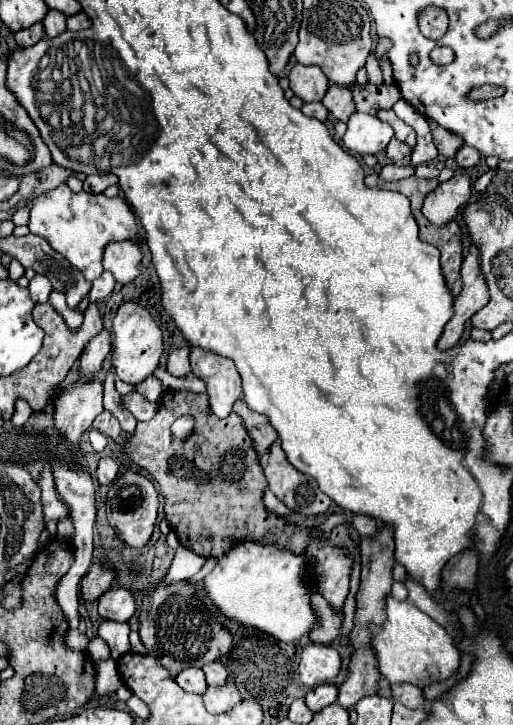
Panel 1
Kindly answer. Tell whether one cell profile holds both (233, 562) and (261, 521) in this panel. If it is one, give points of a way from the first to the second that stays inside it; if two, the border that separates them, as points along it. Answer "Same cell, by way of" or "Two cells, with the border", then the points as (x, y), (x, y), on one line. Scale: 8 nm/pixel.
Two cells, with the border (218, 560), (224, 557), (225, 553), (236, 548), (238, 544), (256, 540), (262, 544), (280, 546), (284, 552), (291, 552), (298, 556), (305, 555)

